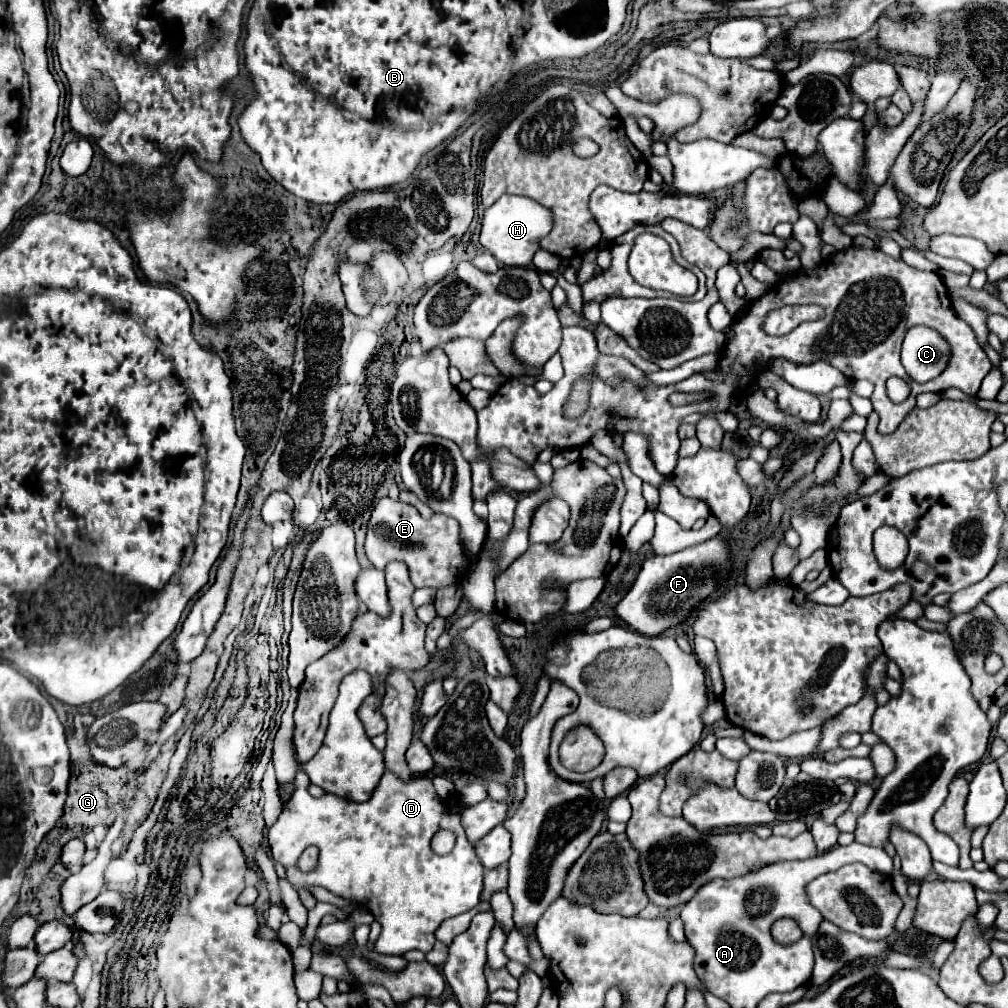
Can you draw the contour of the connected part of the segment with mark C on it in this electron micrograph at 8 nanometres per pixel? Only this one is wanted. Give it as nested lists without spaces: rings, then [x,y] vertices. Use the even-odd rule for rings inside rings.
[[[913,326],[903,340],[903,366],[915,382],[929,382],[939,376],[951,358],[949,342],[927,326]]]

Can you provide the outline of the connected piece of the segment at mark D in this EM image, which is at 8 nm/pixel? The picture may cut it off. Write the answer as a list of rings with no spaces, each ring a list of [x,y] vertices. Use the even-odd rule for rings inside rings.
[[[303,770],[295,774],[291,784],[295,786],[291,798],[283,804],[283,812],[279,814],[277,822],[267,828],[267,840],[273,860],[283,864],[287,880],[293,886],[305,890],[309,886],[323,886],[333,894],[339,894],[343,898],[355,898],[355,902],[363,902],[363,906],[371,910],[371,914],[383,928],[381,936],[373,946],[373,952],[403,956],[409,950],[421,950],[427,954],[435,944],[435,930],[441,926],[443,920],[459,916],[479,904],[479,896],[483,892],[483,866],[477,860],[473,846],[469,846],[469,840],[459,824],[459,814],[463,806],[459,804],[455,808],[455,798],[445,802],[445,806],[435,796],[431,778],[419,776],[411,778],[411,782],[405,784],[399,782],[395,774],[385,772],[373,796],[363,804],[345,802],[345,798],[339,798],[335,794],[323,794],[321,798],[313,798],[307,790],[311,784],[309,776]],[[439,830],[451,830],[457,836],[455,848],[445,856],[435,854],[431,848],[431,838]],[[309,846],[319,848],[317,870],[301,872],[297,868],[297,860]]]

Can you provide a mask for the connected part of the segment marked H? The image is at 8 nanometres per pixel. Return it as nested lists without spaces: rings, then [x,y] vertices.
[[[505,194],[485,210],[481,220],[479,242],[503,266],[531,266],[531,258],[539,250],[539,240],[547,236],[549,230],[551,230],[551,212],[547,208],[539,206],[531,198]]]

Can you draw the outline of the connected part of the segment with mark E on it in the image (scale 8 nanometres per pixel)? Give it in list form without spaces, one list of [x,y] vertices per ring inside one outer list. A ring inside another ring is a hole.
[[[389,496],[381,498],[371,512],[365,554],[379,570],[383,570],[391,560],[405,562],[415,588],[447,588],[469,570],[469,558],[463,550],[461,526],[455,518],[443,512],[435,512],[429,520],[425,520],[415,506],[393,500]]]

